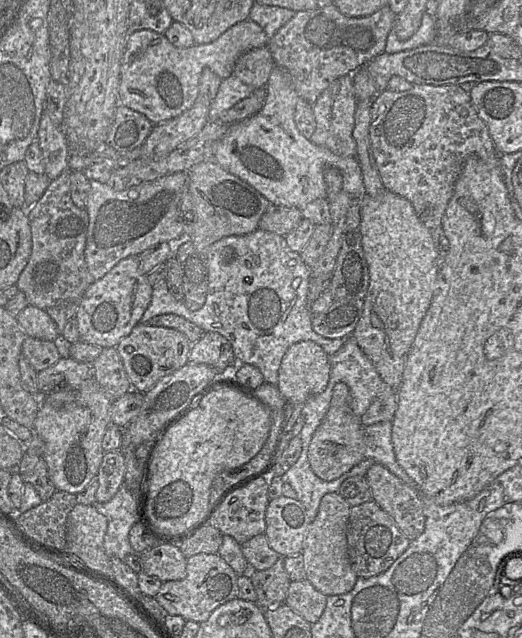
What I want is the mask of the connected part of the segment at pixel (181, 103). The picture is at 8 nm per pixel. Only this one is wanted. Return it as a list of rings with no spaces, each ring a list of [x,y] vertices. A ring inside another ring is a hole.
[[[249,18],[230,27],[208,44],[195,44],[188,48],[178,48],[164,34],[152,30],[132,32],[128,36],[121,64],[119,105],[142,113],[154,125],[169,121],[195,104],[205,68],[221,79],[229,78],[243,53],[267,46],[268,42],[265,31]]]

